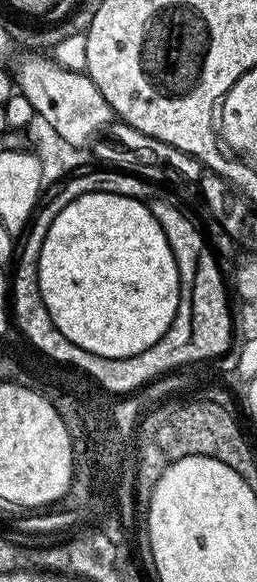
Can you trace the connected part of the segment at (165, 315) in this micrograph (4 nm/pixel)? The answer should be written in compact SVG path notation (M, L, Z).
M84 192L80 197L73 198L58 213L56 220L52 220L52 228L46 230L44 244L40 248L40 268L38 269L40 292L44 296L44 304L48 308L50 318L56 324L56 328L60 328L67 343L79 351L81 351L80 349L86 350L87 355L95 354L105 358L136 356L140 352L144 352L144 348L152 348L152 344L156 344L156 340L160 340L160 336L164 336L164 332L168 332L168 328L176 316L176 308L180 304L180 280L178 279L180 262L174 257L172 248L156 220L156 216L152 216L149 205L145 201L142 203L142 200L141 197L128 194L109 194L108 192L87 194Z

